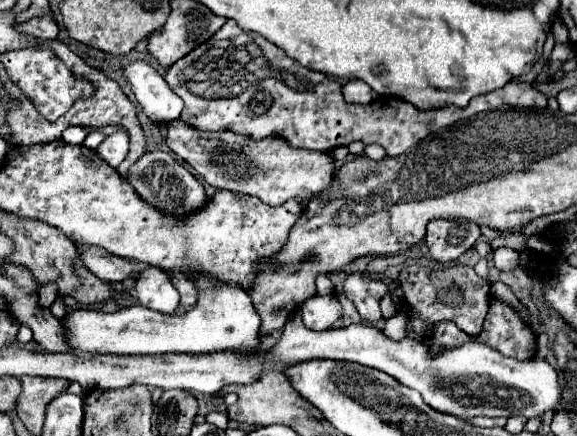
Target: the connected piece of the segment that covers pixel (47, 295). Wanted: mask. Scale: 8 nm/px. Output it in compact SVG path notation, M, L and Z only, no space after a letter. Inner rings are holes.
M45 284L45 286L41 286L41 290L39 290L39 306L49 308L49 306L53 304L55 296L57 296L57 286L55 286L55 284L49 284L49 286Z

